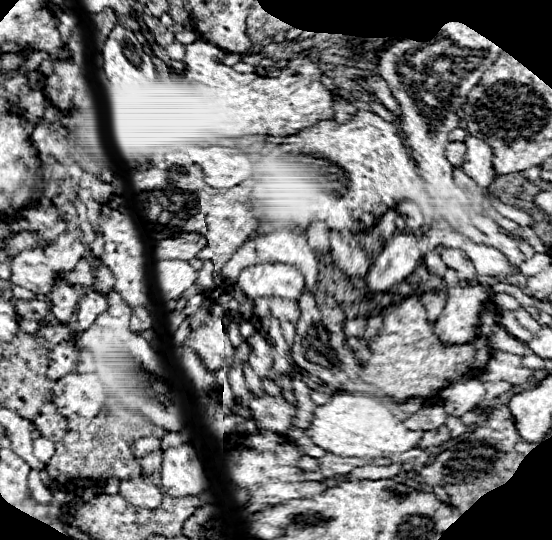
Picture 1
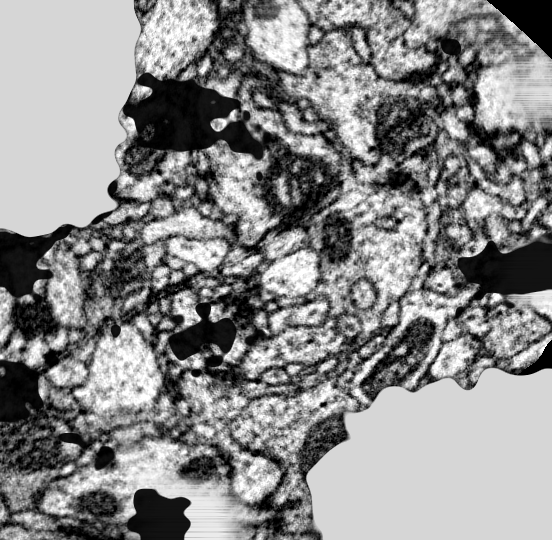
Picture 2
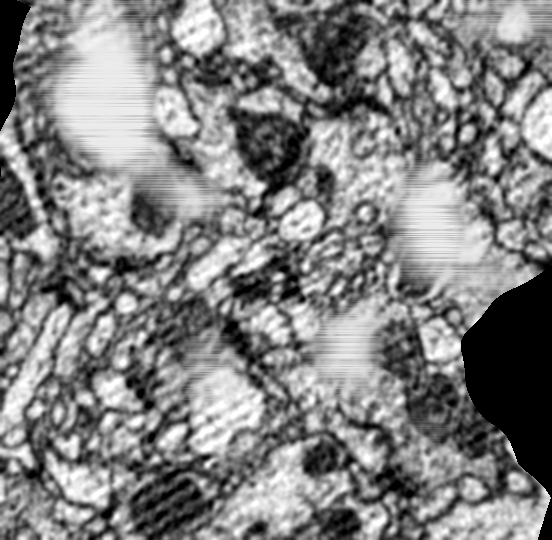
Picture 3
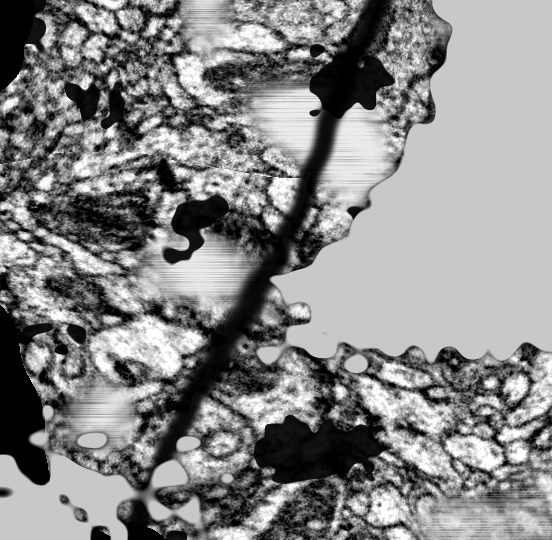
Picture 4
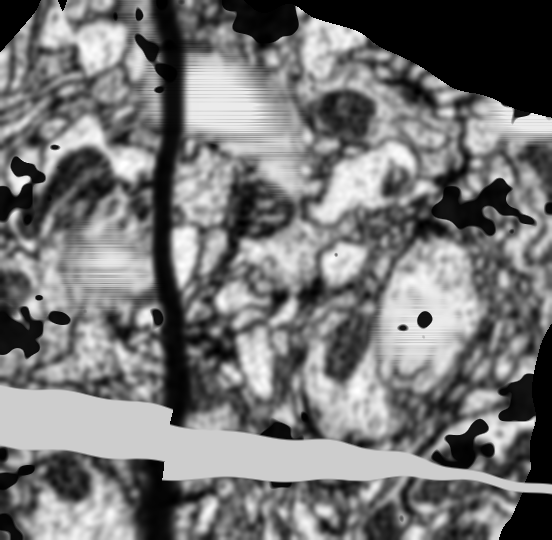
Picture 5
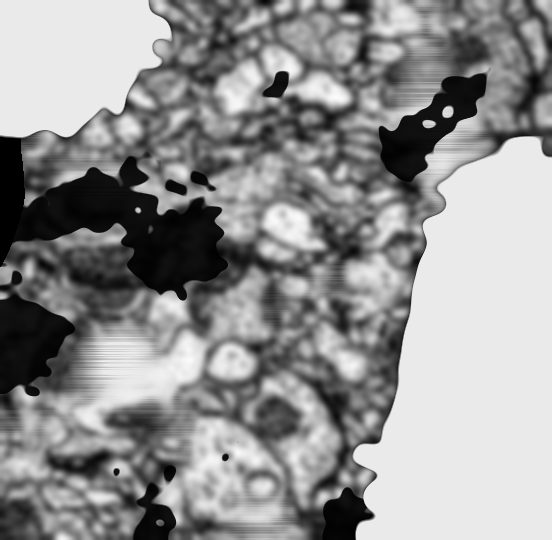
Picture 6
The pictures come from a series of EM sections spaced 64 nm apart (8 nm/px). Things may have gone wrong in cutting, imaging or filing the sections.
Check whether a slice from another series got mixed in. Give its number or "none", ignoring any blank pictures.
none

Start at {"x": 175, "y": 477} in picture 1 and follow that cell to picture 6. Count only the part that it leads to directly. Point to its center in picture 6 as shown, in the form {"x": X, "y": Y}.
{"x": 382, "y": 52}

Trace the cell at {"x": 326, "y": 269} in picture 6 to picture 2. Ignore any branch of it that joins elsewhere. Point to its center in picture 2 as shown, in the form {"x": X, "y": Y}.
{"x": 239, "y": 262}

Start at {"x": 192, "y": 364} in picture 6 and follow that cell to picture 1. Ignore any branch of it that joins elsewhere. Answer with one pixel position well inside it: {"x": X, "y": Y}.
{"x": 130, "y": 66}

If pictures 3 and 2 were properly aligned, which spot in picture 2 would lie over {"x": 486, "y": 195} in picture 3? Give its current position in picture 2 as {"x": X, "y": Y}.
{"x": 473, "y": 325}

